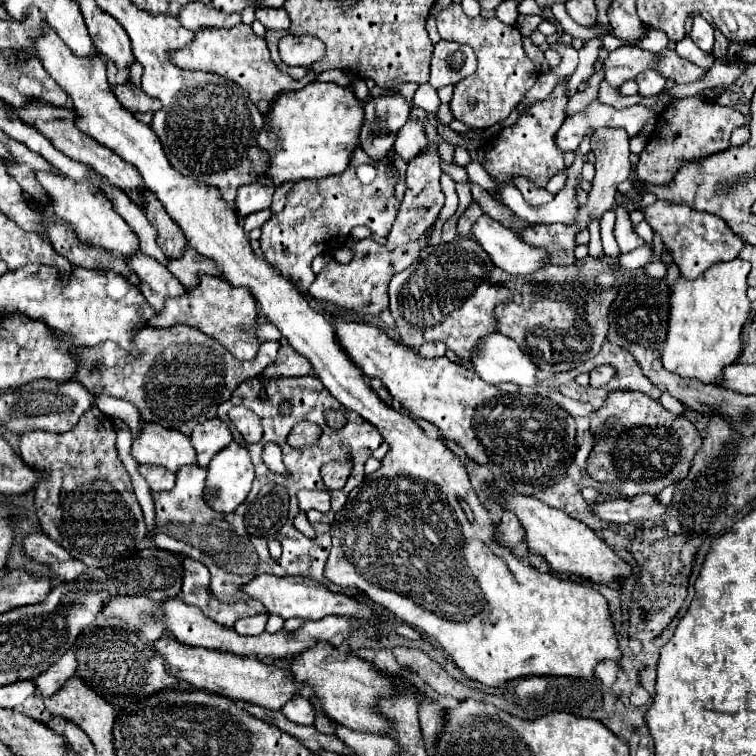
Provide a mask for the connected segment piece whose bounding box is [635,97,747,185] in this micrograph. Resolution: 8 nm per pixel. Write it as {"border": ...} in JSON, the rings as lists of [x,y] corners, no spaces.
{"border":[[[699,97],[679,99],[659,115],[659,129],[651,135],[643,153],[639,155],[635,175],[641,183],[665,185],[673,181],[683,163],[727,149],[731,145],[731,131],[741,125],[747,125],[747,117],[731,107],[721,107],[713,101],[701,101]]]}

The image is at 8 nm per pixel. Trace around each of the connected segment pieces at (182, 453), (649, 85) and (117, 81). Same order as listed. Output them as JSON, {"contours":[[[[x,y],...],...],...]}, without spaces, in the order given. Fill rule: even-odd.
{"contours":[[[[141,421],[139,425],[139,435],[131,445],[131,455],[139,463],[161,465],[173,473],[181,465],[195,463],[195,449],[191,449],[191,439],[187,435],[147,421]]],[[[647,71],[647,73],[641,73],[637,79],[637,85],[639,85],[639,95],[641,97],[651,97],[651,95],[657,95],[665,89],[665,77],[657,71]]],[[[107,61],[107,77],[109,77],[111,85],[121,85],[121,83],[127,83],[129,71],[127,69],[117,69],[113,61]]]]}

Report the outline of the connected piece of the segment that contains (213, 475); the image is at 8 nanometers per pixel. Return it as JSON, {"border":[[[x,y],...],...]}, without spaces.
{"border":[[[233,441],[207,467],[203,499],[217,513],[233,513],[249,495],[251,483],[253,465],[247,449]]]}

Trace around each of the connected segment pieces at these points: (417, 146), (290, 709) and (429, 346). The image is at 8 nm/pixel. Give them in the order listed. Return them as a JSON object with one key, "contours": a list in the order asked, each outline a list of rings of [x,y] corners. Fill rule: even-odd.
{"contours":[[[[401,129],[395,141],[395,151],[405,159],[411,161],[427,147],[427,135],[423,129]]],[[[299,693],[293,695],[283,707],[281,707],[283,715],[293,721],[293,723],[301,723],[301,725],[313,725],[313,719],[315,719],[315,713],[313,713],[313,707],[307,699],[303,699]]],[[[425,343],[419,349],[419,353],[423,357],[441,357],[441,355],[445,355],[445,351],[447,351],[447,347],[443,343]]]]}

